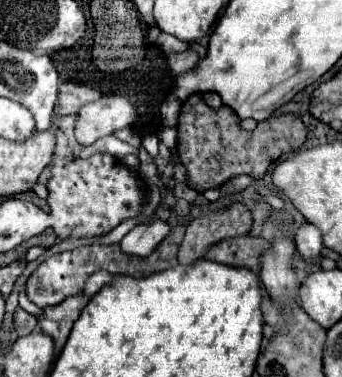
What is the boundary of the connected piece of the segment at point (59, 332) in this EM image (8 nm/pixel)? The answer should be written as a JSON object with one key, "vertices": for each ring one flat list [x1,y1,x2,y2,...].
{"vertices":[[76,295,76,297,62,301,60,305,44,309,44,317,38,319,38,325,42,327,42,331,46,335,50,335,54,341,54,361,62,353,62,347,64,347,70,331,72,331,72,325,80,317,86,303,88,303,88,297]]}

